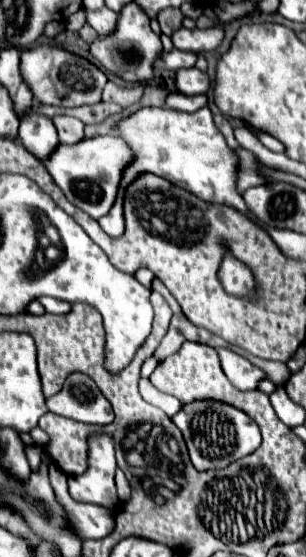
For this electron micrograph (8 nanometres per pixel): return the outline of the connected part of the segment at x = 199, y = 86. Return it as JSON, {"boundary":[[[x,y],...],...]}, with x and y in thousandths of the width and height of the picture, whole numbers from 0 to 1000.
{"boundary":[[[647,122],[582,126],[575,129],[575,162],[608,172],[634,169],[673,169],[686,158],[686,144],[673,129],[654,129]]]}

